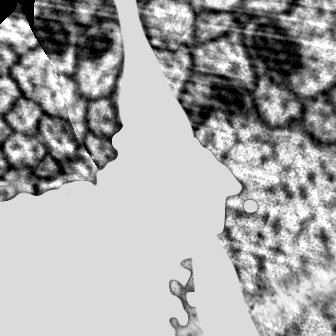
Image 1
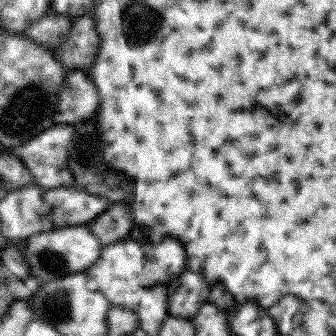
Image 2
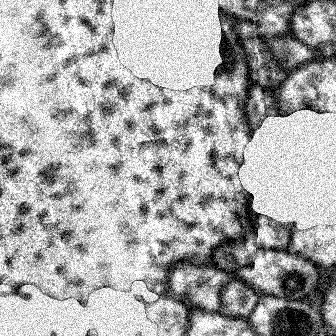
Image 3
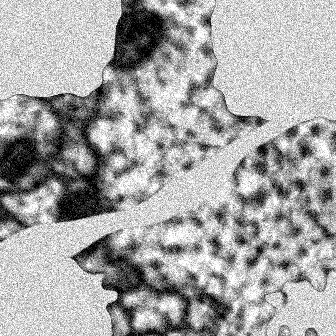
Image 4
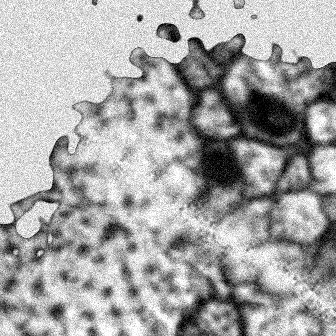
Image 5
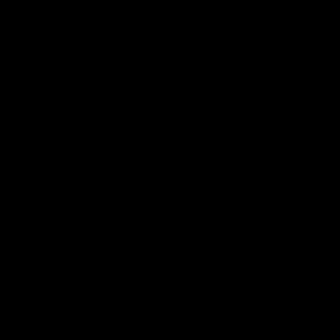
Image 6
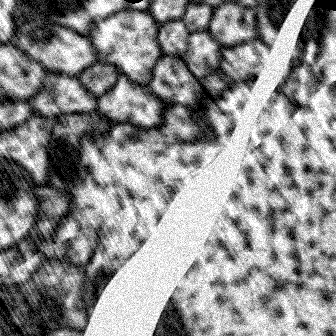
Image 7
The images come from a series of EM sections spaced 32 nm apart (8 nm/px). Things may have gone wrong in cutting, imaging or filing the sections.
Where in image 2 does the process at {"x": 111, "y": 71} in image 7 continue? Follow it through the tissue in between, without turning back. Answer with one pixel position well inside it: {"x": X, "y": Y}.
{"x": 113, "y": 225}

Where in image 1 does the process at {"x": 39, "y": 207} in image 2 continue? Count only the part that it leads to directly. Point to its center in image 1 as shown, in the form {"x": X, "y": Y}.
{"x": 170, "y": 20}

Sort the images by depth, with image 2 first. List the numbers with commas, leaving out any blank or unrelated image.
2, 1, 5, 3, 4, 7

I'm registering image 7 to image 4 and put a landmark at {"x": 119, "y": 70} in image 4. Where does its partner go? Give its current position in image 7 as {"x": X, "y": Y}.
{"x": 108, "y": 269}

